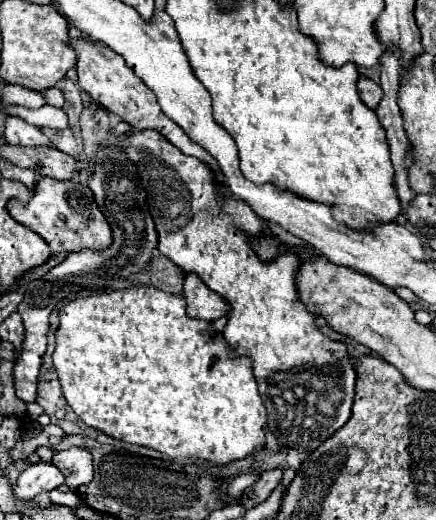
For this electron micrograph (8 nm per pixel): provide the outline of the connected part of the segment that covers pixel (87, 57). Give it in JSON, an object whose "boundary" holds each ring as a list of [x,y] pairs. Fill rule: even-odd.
{"boundary":[[[70,38],[68,40],[68,46],[76,52],[78,56],[78,64],[76,64],[76,70],[78,70],[78,84],[84,92],[90,94],[90,98],[94,102],[98,102],[102,108],[106,108],[108,112],[114,112],[118,114],[124,122],[128,122],[130,126],[142,130],[142,128],[154,128],[158,130],[164,138],[168,138],[176,148],[180,148],[184,154],[188,156],[194,156],[202,162],[206,162],[220,178],[220,182],[224,182],[222,178],[222,172],[218,170],[218,164],[216,160],[202,148],[198,146],[196,142],[192,142],[186,132],[176,124],[172,122],[158,106],[156,102],[156,96],[152,94],[152,90],[134,74],[132,68],[128,68],[128,64],[124,62],[124,58],[116,52],[112,52],[112,48],[104,46],[102,42],[92,42],[92,40],[86,40],[86,38]]]}

